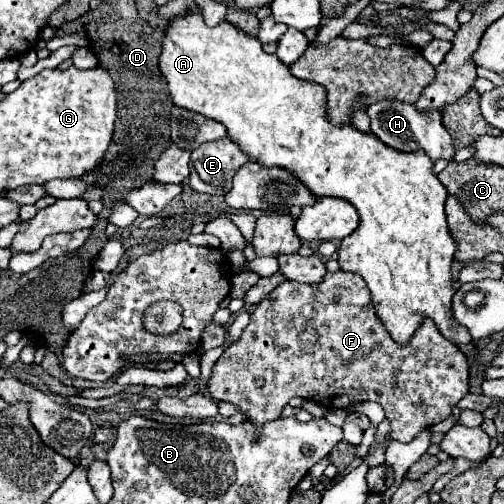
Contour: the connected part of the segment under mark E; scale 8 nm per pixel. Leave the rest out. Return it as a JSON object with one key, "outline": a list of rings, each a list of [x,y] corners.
{"outline":[[[229,136],[205,142],[191,152],[189,186],[195,192],[227,194],[233,174],[245,162],[249,162],[249,156]]]}

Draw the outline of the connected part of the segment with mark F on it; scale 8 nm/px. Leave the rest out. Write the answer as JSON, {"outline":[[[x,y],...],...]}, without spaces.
{"outline":[[[337,270],[327,272],[323,282],[315,286],[303,282],[281,282],[251,314],[249,326],[241,338],[225,348],[221,358],[213,366],[213,374],[207,382],[209,392],[217,400],[233,402],[239,410],[247,412],[255,424],[265,424],[281,416],[281,410],[293,396],[315,400],[327,408],[351,408],[357,402],[373,400],[385,410],[391,420],[391,438],[399,442],[413,440],[423,428],[429,428],[451,414],[451,408],[469,390],[469,364],[467,356],[453,342],[445,340],[431,318],[415,330],[407,344],[397,344],[379,322],[371,292],[357,274]]]}

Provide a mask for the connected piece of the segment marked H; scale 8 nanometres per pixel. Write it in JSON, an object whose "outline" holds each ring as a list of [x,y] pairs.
{"outline":[[[383,100],[383,102],[375,102],[367,108],[367,114],[371,118],[371,132],[385,142],[391,148],[397,150],[423,150],[431,160],[451,160],[455,150],[453,150],[453,140],[449,136],[449,132],[445,130],[443,122],[441,122],[441,112],[439,110],[415,110],[413,104],[407,102],[399,102],[399,100]]]}

